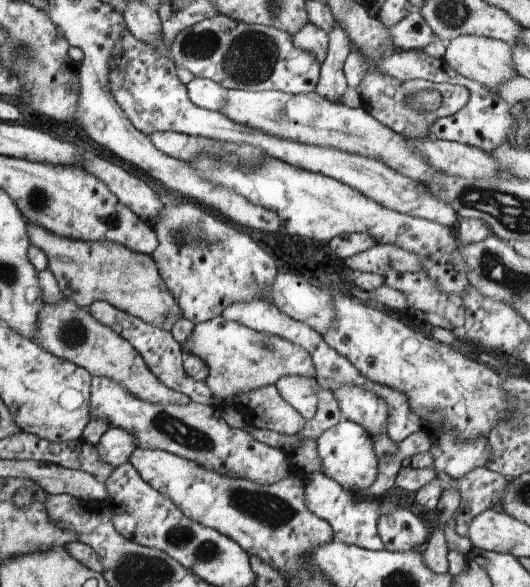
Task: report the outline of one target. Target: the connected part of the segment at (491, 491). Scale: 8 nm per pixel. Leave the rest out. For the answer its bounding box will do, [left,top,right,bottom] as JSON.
[451,466,511,537]

